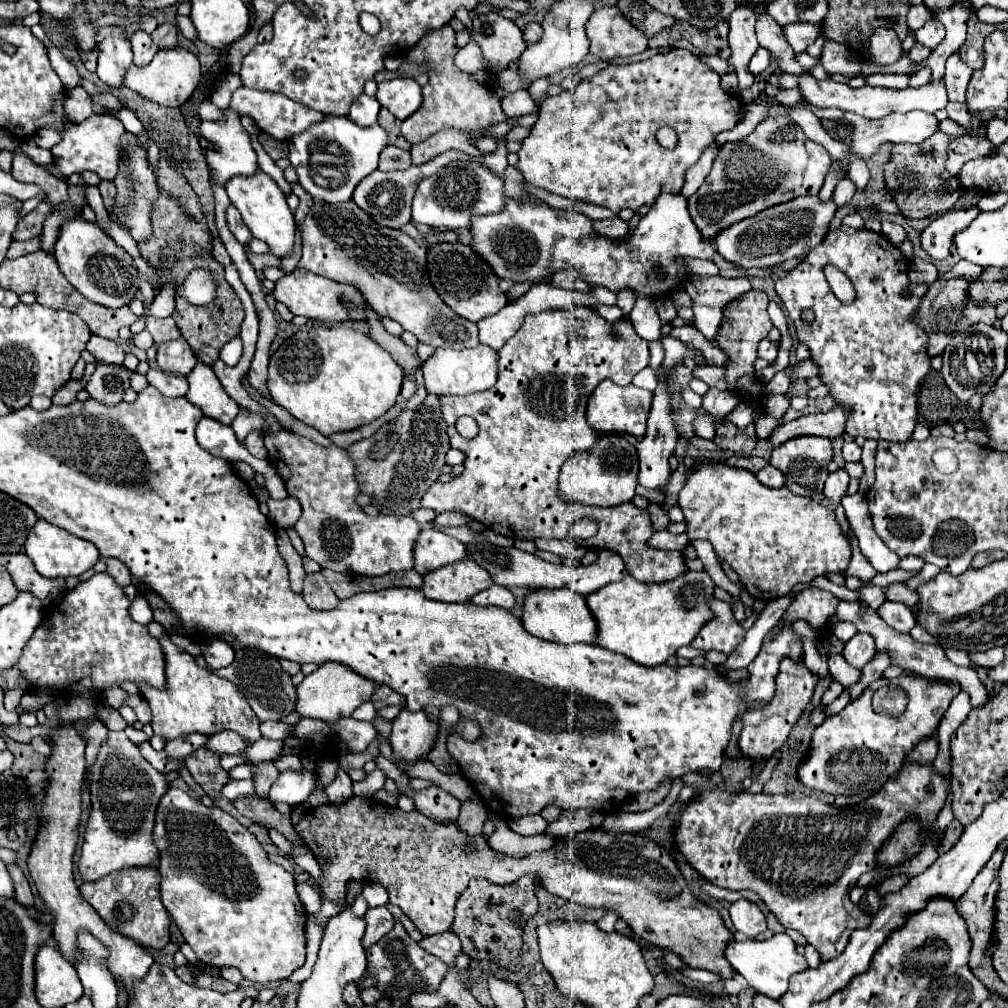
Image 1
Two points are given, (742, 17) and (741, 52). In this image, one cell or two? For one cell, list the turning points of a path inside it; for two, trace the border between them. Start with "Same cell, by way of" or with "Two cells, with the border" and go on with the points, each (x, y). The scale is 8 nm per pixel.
Same cell, by way of (739, 20)

